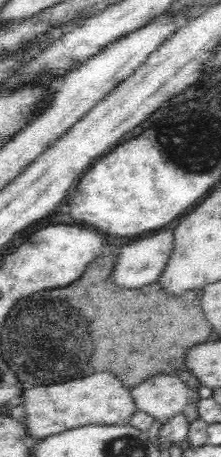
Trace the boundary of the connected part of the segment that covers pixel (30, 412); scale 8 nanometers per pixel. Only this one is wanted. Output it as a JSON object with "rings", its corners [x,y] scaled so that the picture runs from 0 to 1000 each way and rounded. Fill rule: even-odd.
{"rings":[[[443,814],[380,823],[371,832],[317,832],[290,840],[163,845],[145,853],[109,853],[95,862],[122,950],[136,958],[208,958],[403,928],[493,930],[579,928],[593,910],[624,895],[588,853],[525,832],[525,823],[489,814]]]}

